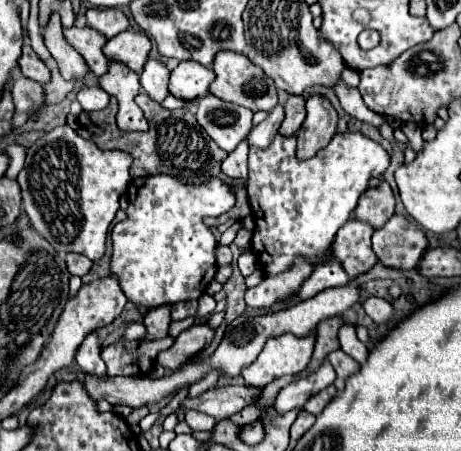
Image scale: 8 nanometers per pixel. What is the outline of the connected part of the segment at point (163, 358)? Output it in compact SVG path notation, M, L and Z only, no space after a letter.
M206 323L200 325L192 325L190 329L182 331L176 339L174 345L168 351L162 351L158 355L158 363L166 369L166 371L174 371L178 369L182 363L186 363L190 357L198 355L202 349L206 349L210 345L214 337L214 329L210 329Z

